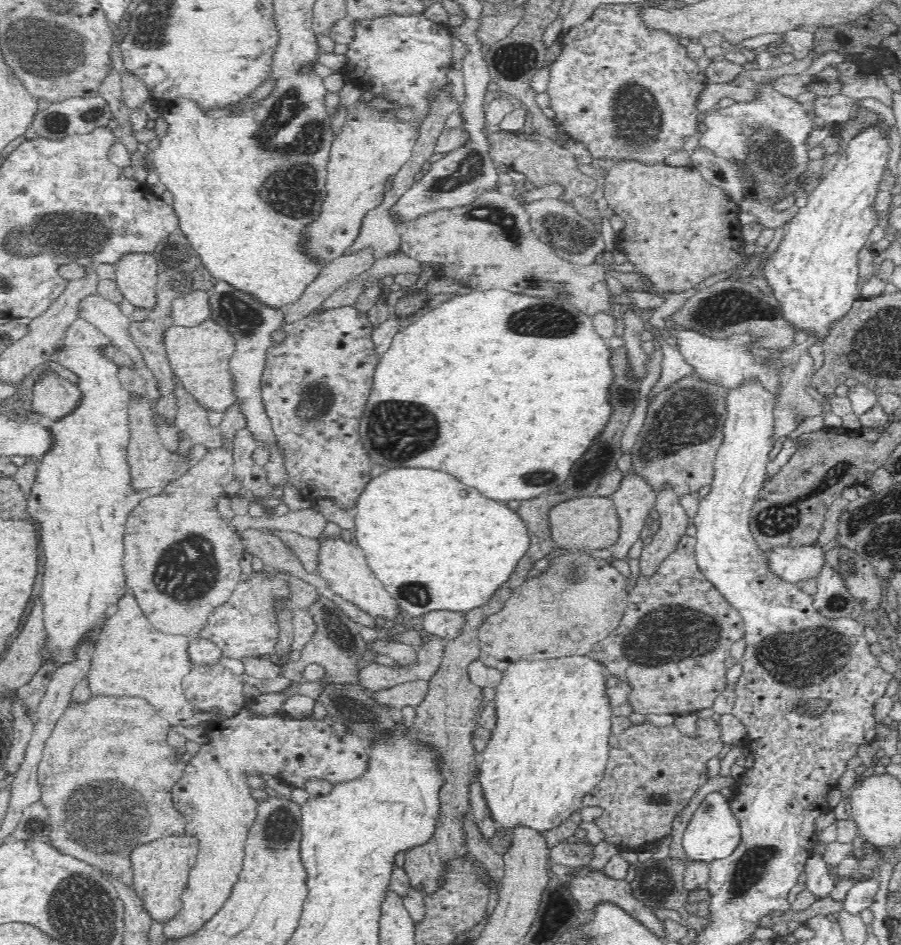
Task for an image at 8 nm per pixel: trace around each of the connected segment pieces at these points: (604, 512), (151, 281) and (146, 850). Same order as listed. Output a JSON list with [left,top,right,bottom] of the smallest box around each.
[[548,496,618,549],[113,249,157,307],[128,834,198,922]]

